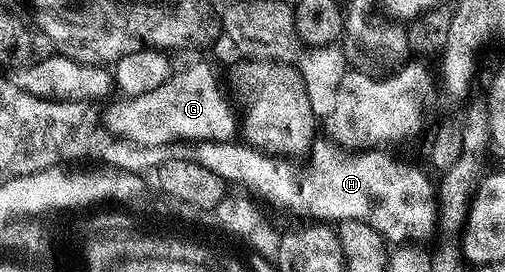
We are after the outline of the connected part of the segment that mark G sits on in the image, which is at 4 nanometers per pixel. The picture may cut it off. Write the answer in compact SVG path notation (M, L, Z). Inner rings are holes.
M197 62L187 66L184 70L176 69L161 88L153 88L153 92L133 94L124 97L121 101L112 101L107 110L107 126L112 130L116 139L132 142L135 146L162 146L170 147L170 142L180 138L186 144L197 142L229 142L237 132L237 110L227 103L223 95L223 86L219 83L219 74L207 62Z

